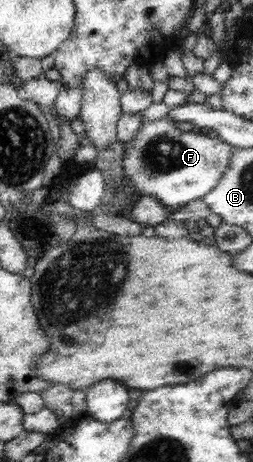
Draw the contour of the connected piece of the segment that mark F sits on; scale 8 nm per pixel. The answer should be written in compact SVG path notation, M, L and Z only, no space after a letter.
M171 119L153 121L140 127L139 133L127 143L124 151L123 175L129 189L137 197L153 196L165 206L180 208L195 199L202 199L216 185L234 147L220 140L211 139L199 130L181 131Z

